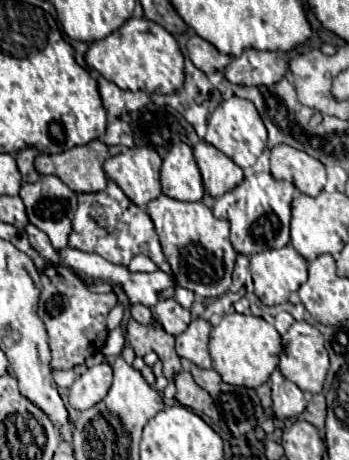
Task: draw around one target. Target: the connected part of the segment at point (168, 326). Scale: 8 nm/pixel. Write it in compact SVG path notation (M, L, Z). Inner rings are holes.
M164 299L164 301L156 303L154 315L156 315L158 323L162 325L162 329L174 337L184 333L186 327L190 325L190 311L184 309L182 305L178 305L174 299Z

